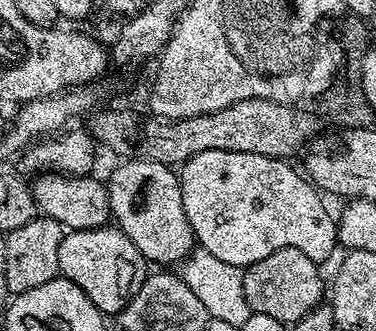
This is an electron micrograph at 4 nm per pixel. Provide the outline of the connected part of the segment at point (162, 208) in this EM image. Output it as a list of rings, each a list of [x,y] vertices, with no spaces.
[[[142,158],[125,160],[107,178],[109,213],[118,230],[124,232],[150,263],[178,261],[195,246],[193,229],[187,220],[181,195],[181,179],[170,167]]]

